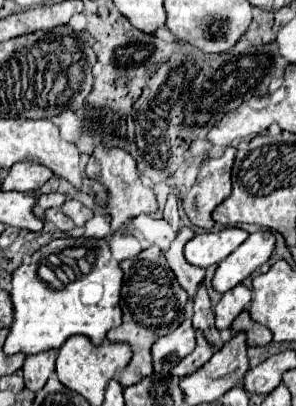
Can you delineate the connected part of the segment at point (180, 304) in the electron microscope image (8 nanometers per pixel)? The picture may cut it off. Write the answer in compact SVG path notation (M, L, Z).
M150 247L140 255L126 259L120 263L124 269L124 285L122 285L122 325L110 329L108 341L128 343L134 349L134 357L128 367L120 373L118 381L122 387L130 387L138 383L142 377L150 375L154 369L152 361L152 345L166 333L172 333L186 319L186 303L188 293L178 285L174 271L168 267L164 253L158 247Z

